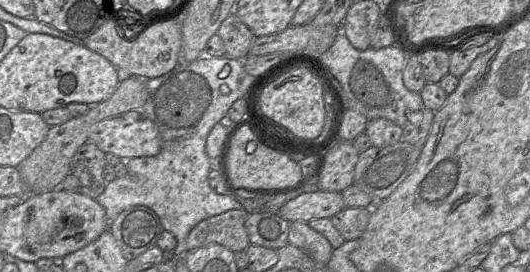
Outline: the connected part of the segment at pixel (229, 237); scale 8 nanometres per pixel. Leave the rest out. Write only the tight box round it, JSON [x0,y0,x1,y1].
[186,210,250,253]

